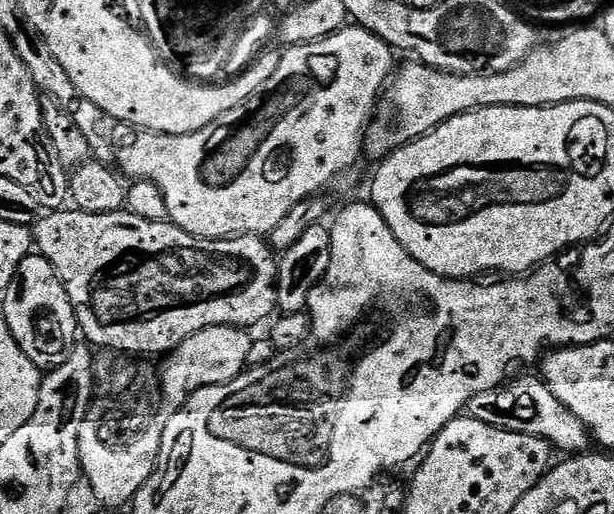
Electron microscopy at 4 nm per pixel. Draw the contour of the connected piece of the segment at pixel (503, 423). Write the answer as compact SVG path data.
M517 378L503 386L495 388L493 392L478 394L468 404L466 412L469 417L482 422L491 428L506 430L507 432L526 432L529 436L537 436L551 444L557 453L584 454L589 451L590 433L582 423L554 394L548 389L543 379L524 380Z

